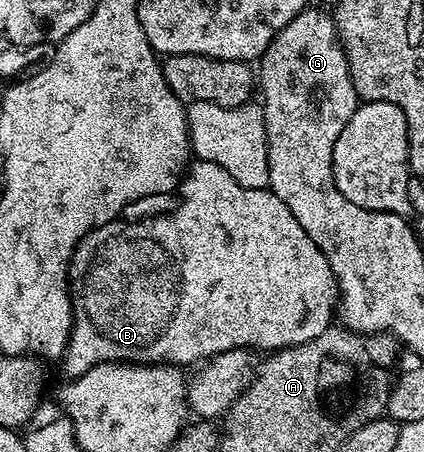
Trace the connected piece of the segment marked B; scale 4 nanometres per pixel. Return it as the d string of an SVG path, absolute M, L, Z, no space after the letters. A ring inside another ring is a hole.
M197 160L184 171L179 183L180 194L181 203L178 201L168 213L143 218L141 221L130 221L128 224L114 220L104 226L96 226L81 237L81 243L69 257L69 266L81 266L81 274L145 274L145 294L77 294L77 306L73 309L73 329L69 331L69 343L65 346L63 355L65 370L70 379L75 379L92 366L104 362L161 363L185 368L188 362L200 363L228 350L252 348L254 351L276 352L286 346L298 346L307 340L315 340L315 336L319 336L319 332L326 330L334 321L339 295L337 277L331 272L331 264L327 264L327 256L323 256L315 240L311 240L311 236L303 232L299 220L291 216L291 208L287 208L287 204L283 204L283 200L279 200L279 196L275 196L272 190L243 188L243 184L231 180L231 176L223 172L219 164Z

